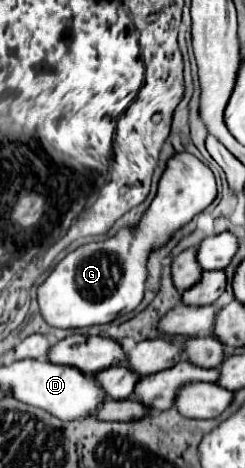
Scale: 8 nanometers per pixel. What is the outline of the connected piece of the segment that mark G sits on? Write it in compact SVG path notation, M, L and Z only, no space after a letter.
M175 153L167 161L167 169L163 171L163 175L159 179L159 191L157 191L151 207L143 215L137 231L121 229L111 239L105 239L105 241L99 241L99 243L81 245L79 249L67 253L65 259L59 261L55 265L55 269L47 275L47 279L37 287L37 303L39 303L41 317L51 327L69 329L69 327L91 327L91 325L111 323L117 315L133 311L141 303L143 293L145 293L147 257L149 257L149 253L153 249L161 247L173 235L173 231L177 231L179 227L189 223L205 207L209 207L211 201L215 199L215 195L217 195L217 187L215 187L215 177L213 177L211 169L205 163L201 163L191 153Z

